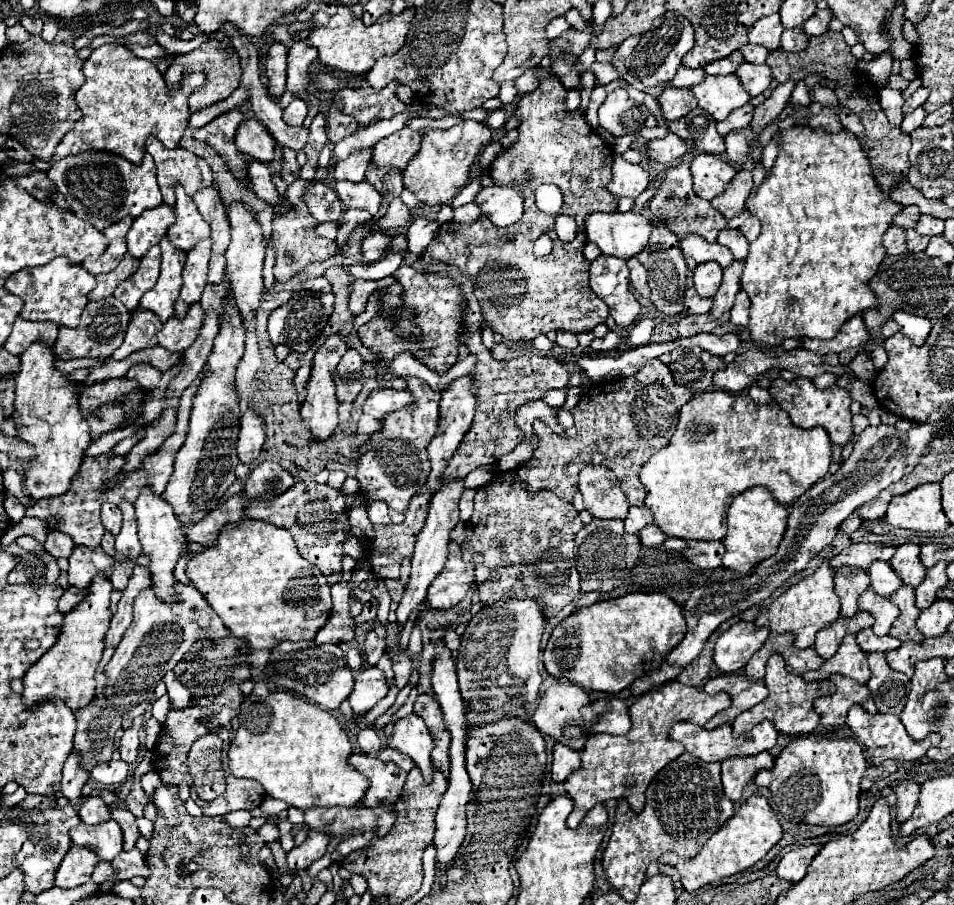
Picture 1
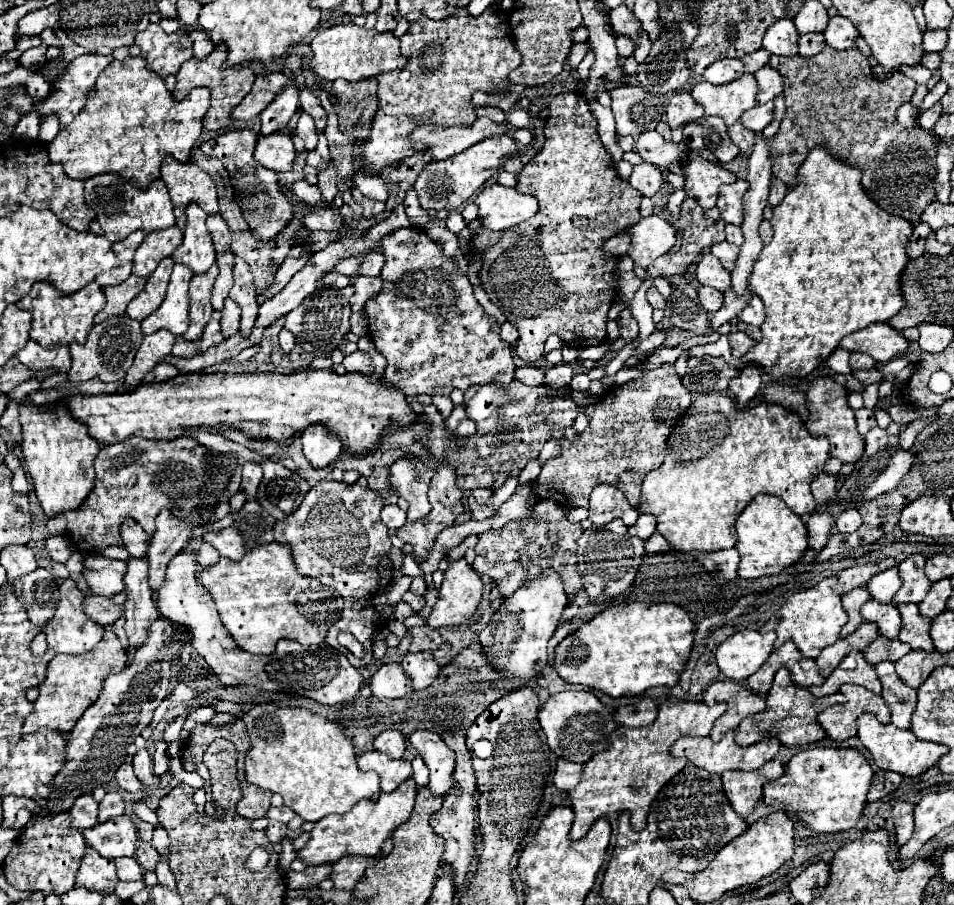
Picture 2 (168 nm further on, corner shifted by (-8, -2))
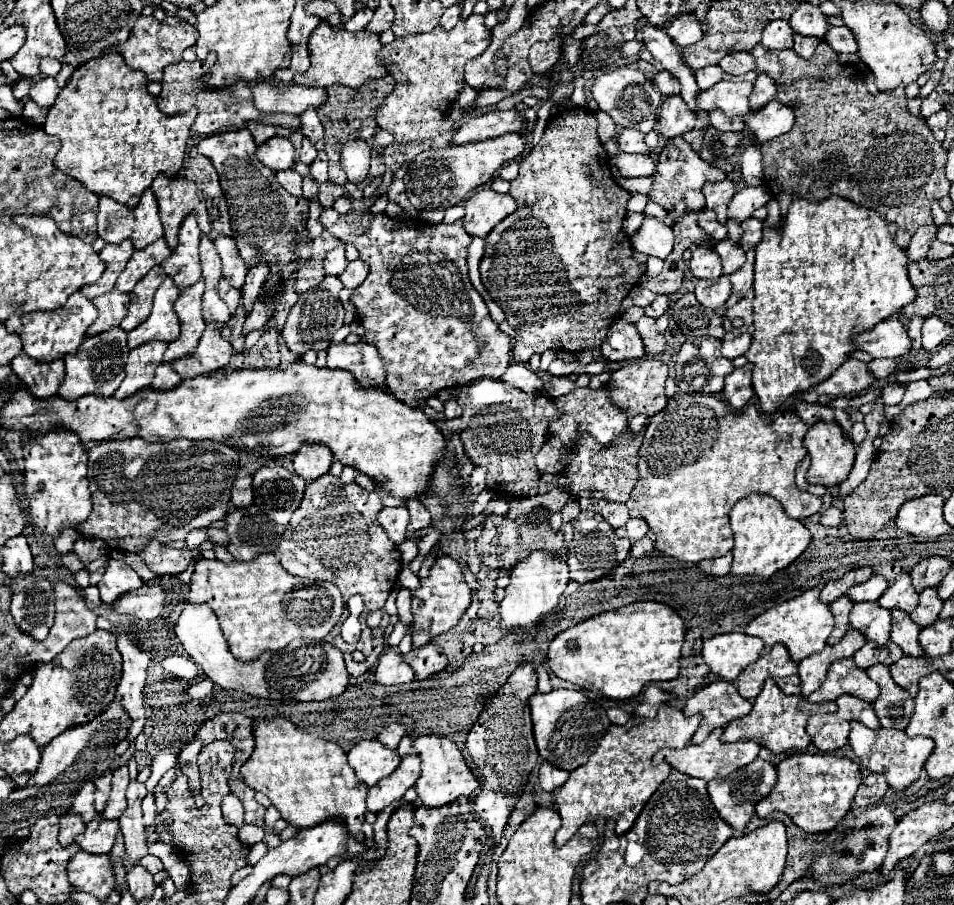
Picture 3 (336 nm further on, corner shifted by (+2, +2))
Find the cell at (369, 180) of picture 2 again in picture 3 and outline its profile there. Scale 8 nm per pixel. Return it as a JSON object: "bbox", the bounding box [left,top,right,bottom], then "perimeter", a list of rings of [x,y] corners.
{"bbox":[341,141,371,183],"perimeter":[[[351,141],[341,151],[341,169],[347,173],[347,181],[363,183],[369,173],[371,145],[367,141]]]}

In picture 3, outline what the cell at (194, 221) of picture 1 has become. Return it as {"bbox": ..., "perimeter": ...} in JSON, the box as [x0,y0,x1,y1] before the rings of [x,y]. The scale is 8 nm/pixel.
{"bbox":[161,215,201,289],"perimeter":[[[193,215],[185,217],[179,229],[179,243],[173,249],[171,257],[161,265],[169,277],[173,277],[179,289],[193,285],[201,277],[201,261],[199,261],[199,227]]]}

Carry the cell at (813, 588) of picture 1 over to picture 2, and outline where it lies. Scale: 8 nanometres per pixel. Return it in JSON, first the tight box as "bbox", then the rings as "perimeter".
{"bbox":[761,577,847,659],"perimeter":[[[827,577],[815,587],[795,593],[777,613],[773,613],[773,617],[761,629],[761,633],[775,631],[777,633],[775,647],[781,647],[785,641],[791,639],[807,659],[815,659],[823,647],[833,645],[839,639],[839,631],[847,623],[847,613],[841,607],[841,597],[833,591],[835,581],[837,577]]]}

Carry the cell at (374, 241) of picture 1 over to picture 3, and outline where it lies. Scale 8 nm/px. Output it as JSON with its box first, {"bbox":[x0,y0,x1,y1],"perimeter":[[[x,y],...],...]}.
{"bbox":[339,259,369,289],"perimeter":[[[361,259],[349,261],[347,269],[339,275],[339,281],[341,281],[347,289],[357,289],[357,287],[365,281],[367,271],[369,271],[369,265],[365,265]]]}

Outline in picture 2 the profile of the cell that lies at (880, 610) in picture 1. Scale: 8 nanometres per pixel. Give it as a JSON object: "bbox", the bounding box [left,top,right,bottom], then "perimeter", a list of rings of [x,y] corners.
{"bbox":[861,599,901,639],"perimeter":[[[869,599],[863,609],[861,609],[861,615],[865,621],[871,621],[879,627],[879,635],[881,637],[887,637],[887,639],[895,639],[899,635],[899,629],[901,629],[901,617],[899,617],[899,611],[895,605],[883,605],[883,603],[877,603],[875,599]]]}

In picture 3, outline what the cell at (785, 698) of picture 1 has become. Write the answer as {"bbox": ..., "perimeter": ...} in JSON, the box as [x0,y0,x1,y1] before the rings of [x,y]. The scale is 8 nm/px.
{"bbox":[721,679,837,753],"perimeter":[[[767,679],[761,693],[757,695],[757,699],[753,703],[751,713],[737,719],[737,721],[731,721],[725,727],[725,733],[723,733],[721,739],[725,743],[757,741],[759,745],[767,747],[773,753],[785,753],[785,751],[791,751],[791,749],[801,751],[811,743],[811,737],[805,731],[809,715],[813,715],[813,713],[833,713],[833,711],[837,711],[837,705],[833,701],[811,703],[803,695],[785,695],[773,679]]]}

